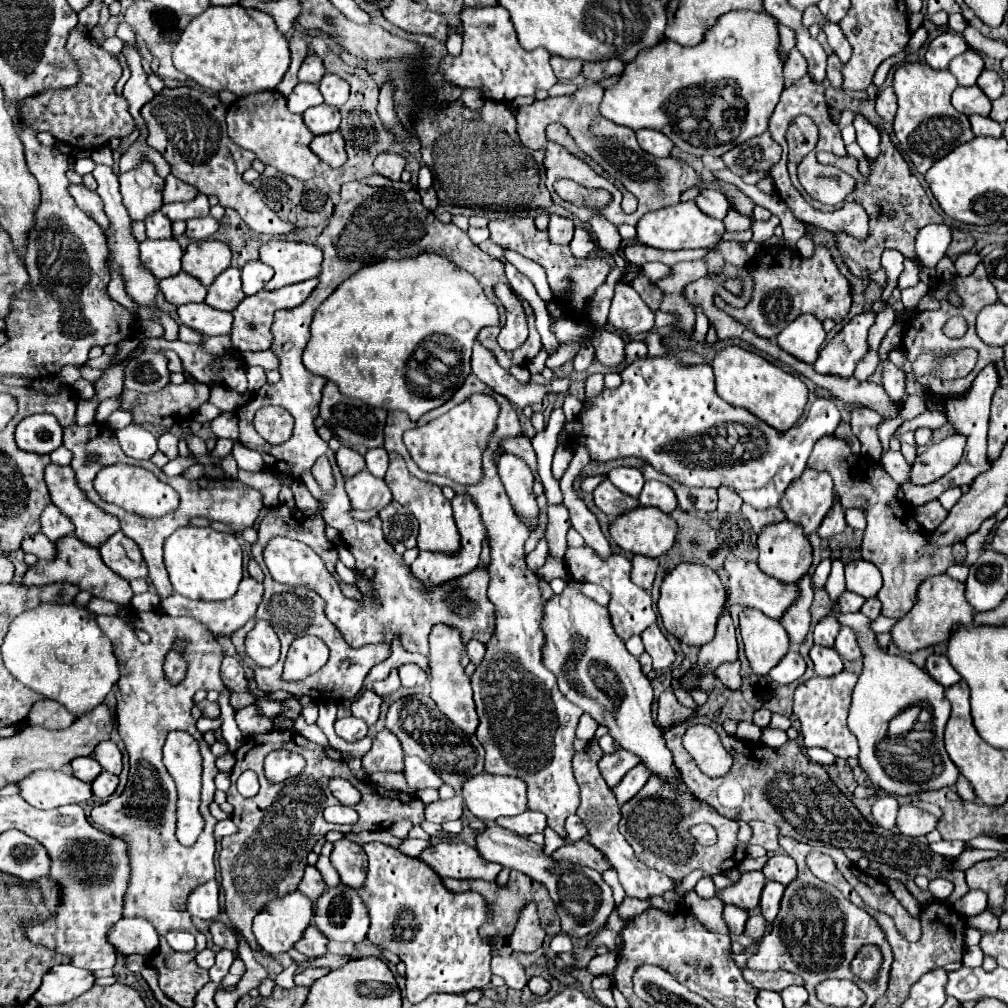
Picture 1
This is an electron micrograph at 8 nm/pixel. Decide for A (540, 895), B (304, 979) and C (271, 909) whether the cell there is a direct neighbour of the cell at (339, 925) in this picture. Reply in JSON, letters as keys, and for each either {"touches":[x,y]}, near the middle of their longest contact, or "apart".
{"A":"apart","B":"apart","C":{"touches":[314,913]}}

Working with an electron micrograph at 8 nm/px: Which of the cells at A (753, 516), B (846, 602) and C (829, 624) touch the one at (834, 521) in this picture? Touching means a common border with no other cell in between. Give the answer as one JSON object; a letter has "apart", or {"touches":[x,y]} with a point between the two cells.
{"A":"apart","B":"apart","C":"apart"}

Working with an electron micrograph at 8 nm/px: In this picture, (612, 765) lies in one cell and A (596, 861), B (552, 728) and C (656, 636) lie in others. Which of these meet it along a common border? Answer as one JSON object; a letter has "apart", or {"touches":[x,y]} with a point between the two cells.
{"A":"apart","B":"apart","C":"apart"}

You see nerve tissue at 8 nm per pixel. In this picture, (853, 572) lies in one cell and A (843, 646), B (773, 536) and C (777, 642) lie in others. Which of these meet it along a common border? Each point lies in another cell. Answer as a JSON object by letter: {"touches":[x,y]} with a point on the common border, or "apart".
{"A":"apart","B":"apart","C":"apart"}

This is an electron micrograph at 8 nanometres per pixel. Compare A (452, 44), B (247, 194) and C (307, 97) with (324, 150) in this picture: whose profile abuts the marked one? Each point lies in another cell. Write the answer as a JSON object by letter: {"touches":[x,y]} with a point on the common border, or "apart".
{"A":"apart","B":"apart","C":"apart"}

